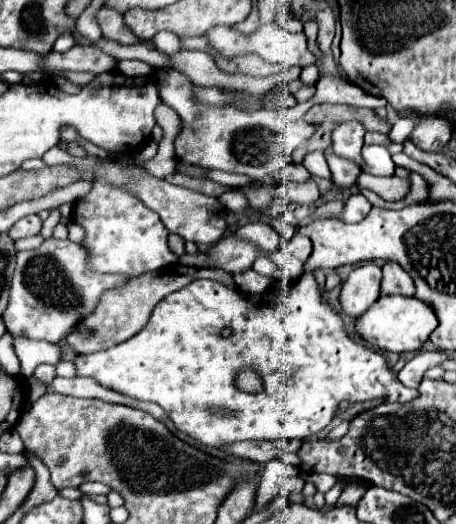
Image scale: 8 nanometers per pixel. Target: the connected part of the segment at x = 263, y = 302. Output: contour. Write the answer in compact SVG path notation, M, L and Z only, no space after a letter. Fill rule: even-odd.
M303 275L291 289L275 289L261 295L241 295L221 283L197 279L157 303L149 323L135 337L101 353L77 355L73 363L77 377L91 377L107 389L161 405L171 413L171 421L179 431L211 447L249 439L307 439L329 425L339 401L357 403L385 397L387 403L405 403L417 395L417 389L407 389L399 383L397 373L389 369L381 353L361 347L347 337L341 315L321 301L313 275ZM227 325L231 325L233 335L221 337L219 333ZM245 367L255 369L263 377L261 393L243 393L235 387L235 373ZM211 407L227 407L231 415L211 415Z

